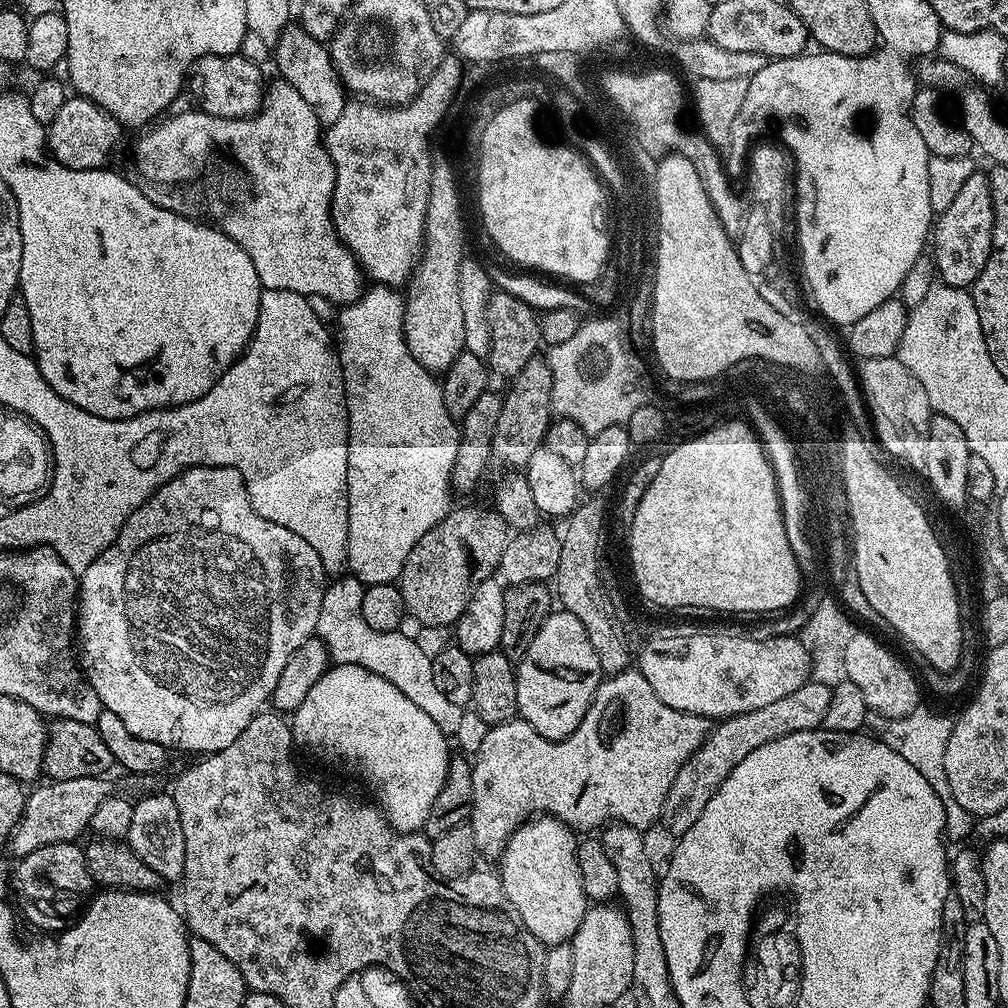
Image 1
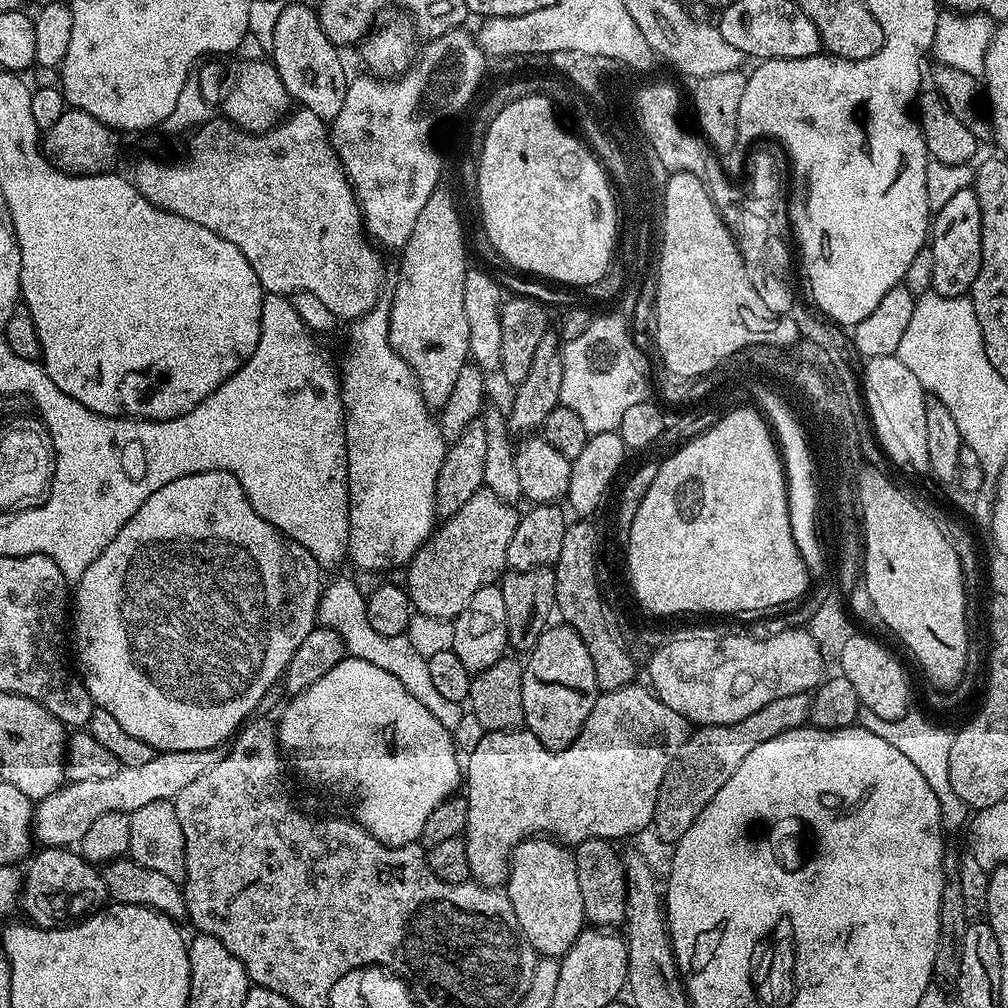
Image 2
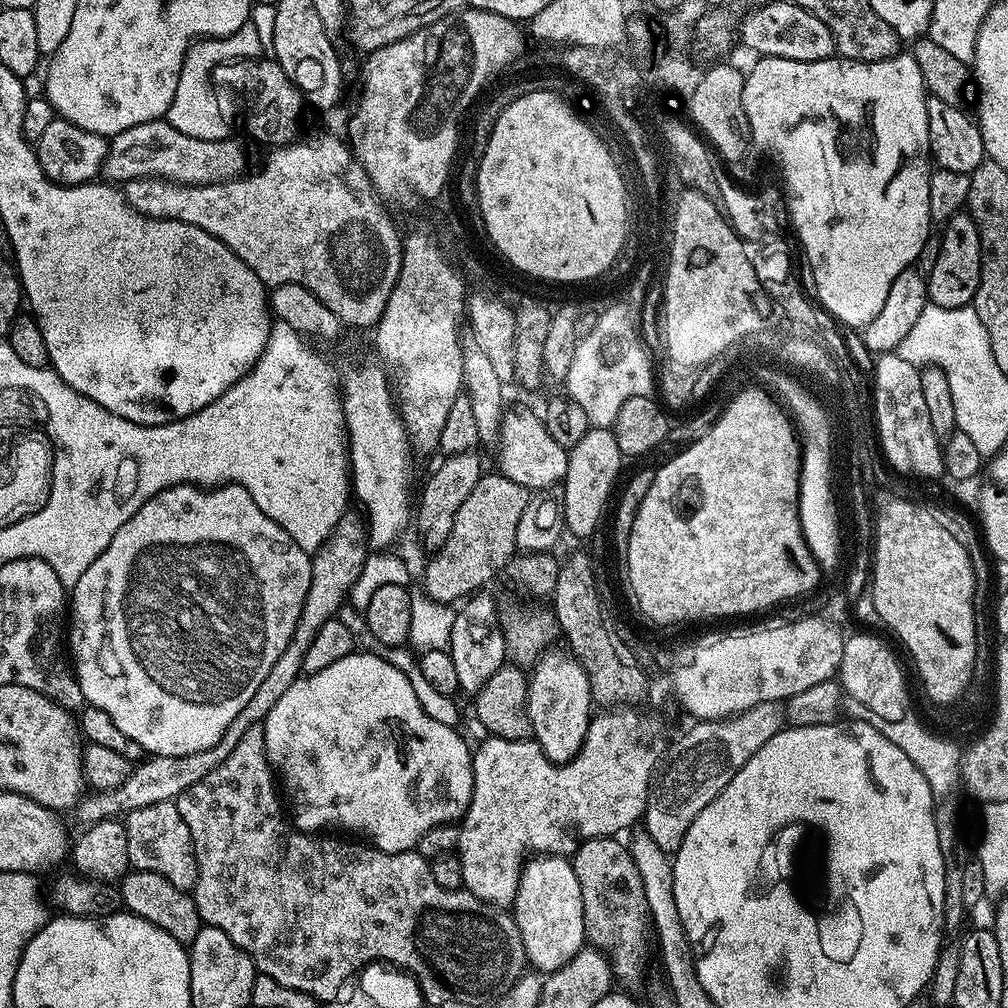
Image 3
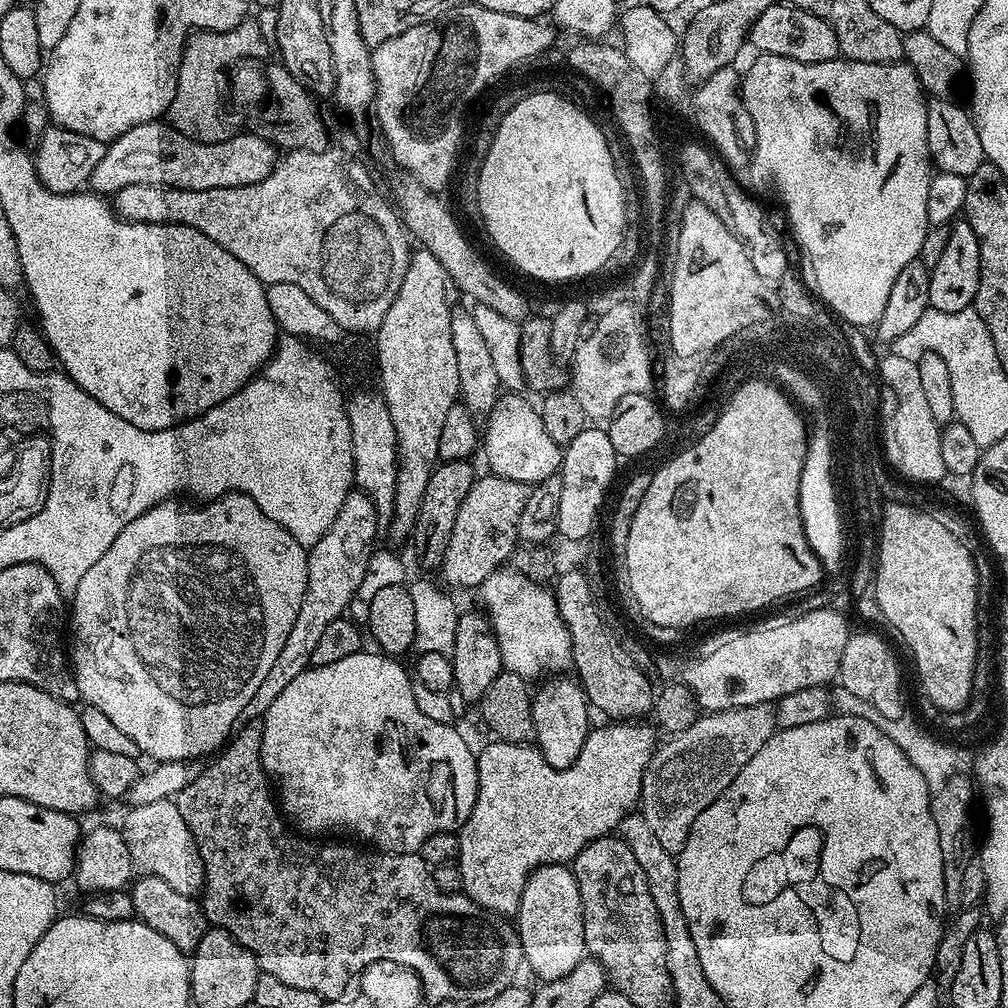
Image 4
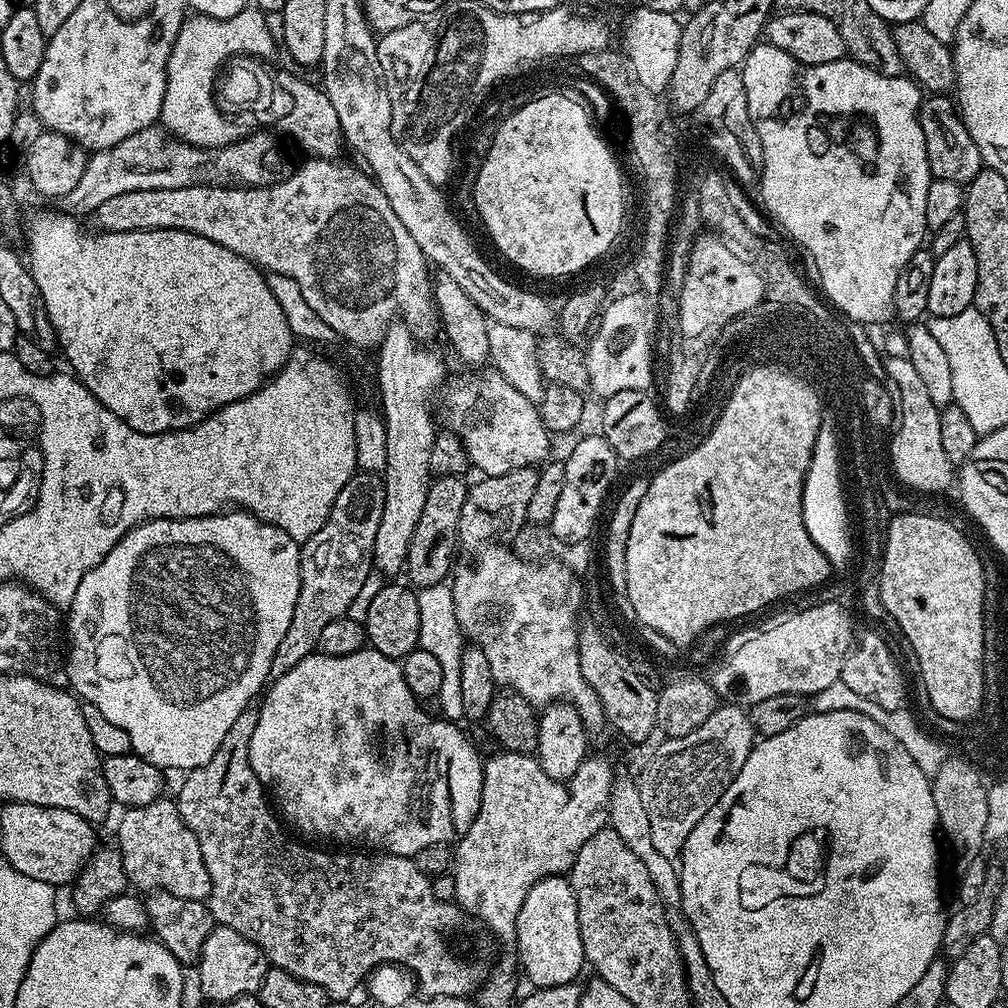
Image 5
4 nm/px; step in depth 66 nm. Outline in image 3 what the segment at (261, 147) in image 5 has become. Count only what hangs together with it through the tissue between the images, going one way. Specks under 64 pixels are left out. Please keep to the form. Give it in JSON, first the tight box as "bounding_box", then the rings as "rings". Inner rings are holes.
{"bounding_box":[102,119,245,184],"rings":[[[163,119],[142,122],[142,126],[130,126],[130,130],[122,130],[122,134],[111,137],[102,176],[108,182],[127,182],[143,176],[159,176],[161,180],[174,180],[179,184],[214,184],[237,177],[245,171],[243,168],[244,148],[236,138],[190,138],[190,134],[174,130],[174,126]]]}

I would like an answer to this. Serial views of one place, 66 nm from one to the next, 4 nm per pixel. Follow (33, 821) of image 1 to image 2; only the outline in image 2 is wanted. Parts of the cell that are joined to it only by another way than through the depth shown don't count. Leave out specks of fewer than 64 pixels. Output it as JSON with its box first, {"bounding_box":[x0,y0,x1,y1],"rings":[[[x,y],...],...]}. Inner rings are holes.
{"bounding_box":[34,748,228,848],"rings":[[[208,748],[207,750],[174,750],[157,752],[156,756],[143,766],[121,766],[118,774],[111,778],[97,778],[78,782],[65,783],[54,794],[39,801],[34,808],[34,820],[38,825],[38,840],[49,848],[72,848],[86,838],[86,830],[102,814],[127,812],[129,814],[142,810],[149,802],[159,800],[175,801],[176,796],[190,782],[202,778],[209,770],[214,770],[222,758],[226,758],[228,748]]]}

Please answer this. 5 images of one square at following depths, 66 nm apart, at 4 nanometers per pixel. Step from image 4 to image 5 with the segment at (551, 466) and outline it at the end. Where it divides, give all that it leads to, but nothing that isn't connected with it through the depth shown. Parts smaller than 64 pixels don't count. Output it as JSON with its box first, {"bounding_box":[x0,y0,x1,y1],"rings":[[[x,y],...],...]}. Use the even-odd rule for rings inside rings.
{"bounding_box":[443,370,550,476],"rings":[[[495,370],[473,372],[476,372],[473,376],[460,376],[443,389],[447,431],[462,442],[471,467],[484,476],[497,476],[543,465],[549,459],[550,433],[542,422],[537,401],[518,394]]]}

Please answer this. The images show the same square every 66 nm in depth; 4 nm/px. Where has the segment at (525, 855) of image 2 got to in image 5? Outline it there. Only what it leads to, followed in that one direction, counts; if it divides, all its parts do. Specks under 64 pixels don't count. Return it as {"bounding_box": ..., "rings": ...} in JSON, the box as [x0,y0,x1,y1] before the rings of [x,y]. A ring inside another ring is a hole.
{"bounding_box":[515,876,585,989],"rings":[[[547,876],[537,882],[526,894],[526,902],[522,902],[522,910],[518,910],[516,923],[515,955],[518,957],[522,976],[532,983],[533,989],[549,988],[573,983],[577,979],[580,967],[585,967],[584,951],[582,950],[582,934],[578,930],[578,906],[574,898],[571,883],[564,876]]]}

